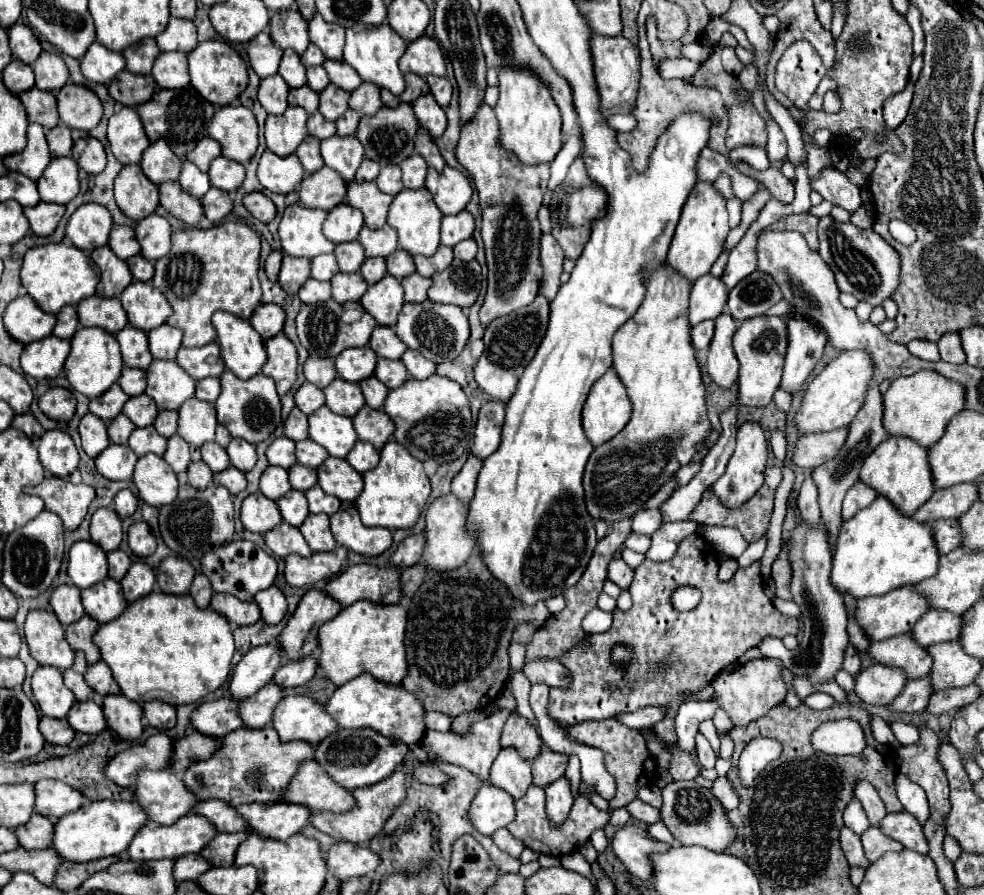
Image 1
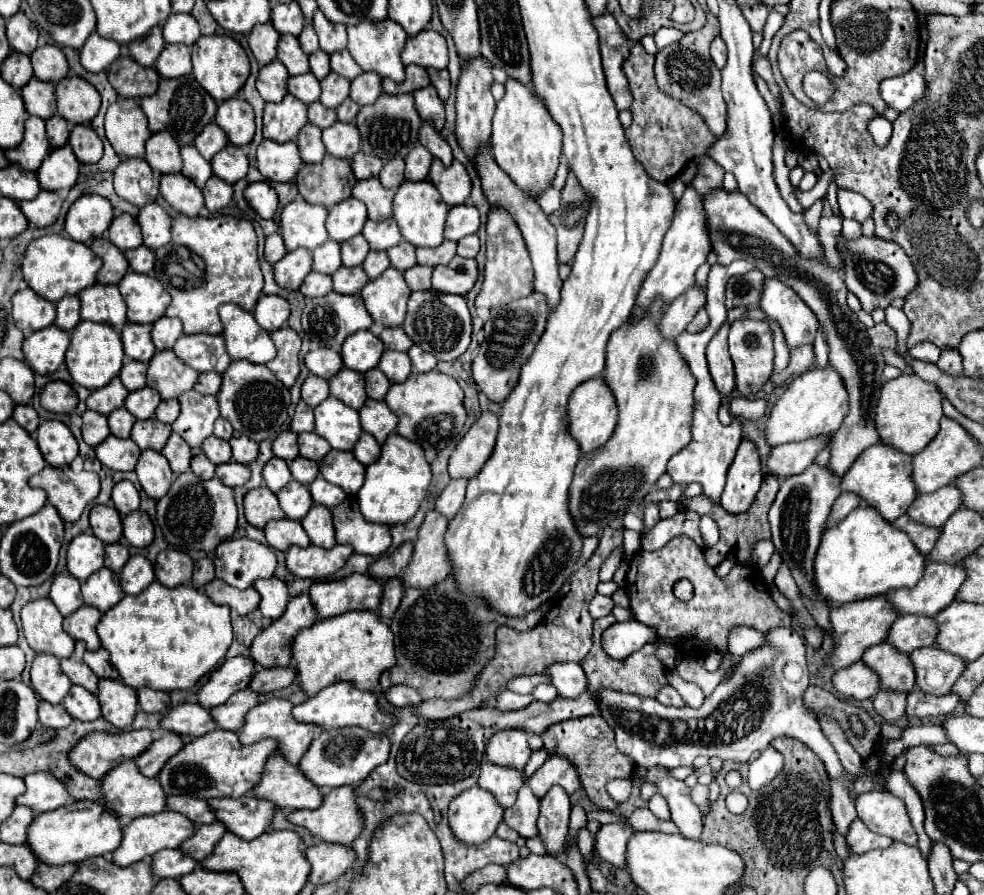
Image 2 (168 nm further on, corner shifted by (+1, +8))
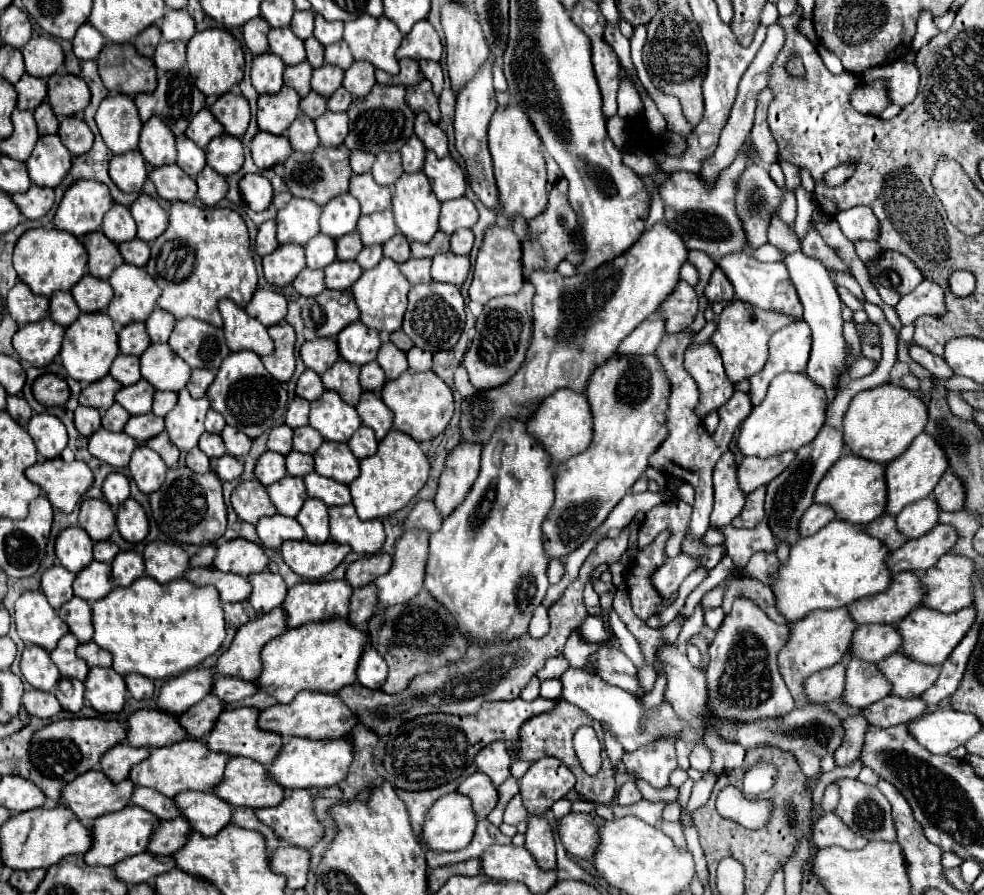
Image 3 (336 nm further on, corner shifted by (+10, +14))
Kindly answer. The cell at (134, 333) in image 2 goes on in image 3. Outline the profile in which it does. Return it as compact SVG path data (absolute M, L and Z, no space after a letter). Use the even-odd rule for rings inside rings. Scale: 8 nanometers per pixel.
M142 322L124 326L118 332L118 346L120 346L120 350L146 350L150 346L146 326Z

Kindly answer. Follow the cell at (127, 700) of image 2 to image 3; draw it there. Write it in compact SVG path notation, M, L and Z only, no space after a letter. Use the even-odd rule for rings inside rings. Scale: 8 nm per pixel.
M90 668L86 678L86 700L100 714L116 714L126 702L124 678L112 668Z

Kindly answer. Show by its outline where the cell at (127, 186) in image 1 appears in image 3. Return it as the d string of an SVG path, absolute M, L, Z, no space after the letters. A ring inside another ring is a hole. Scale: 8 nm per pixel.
M138 150L110 160L110 178L122 192L142 192L146 182L146 162Z

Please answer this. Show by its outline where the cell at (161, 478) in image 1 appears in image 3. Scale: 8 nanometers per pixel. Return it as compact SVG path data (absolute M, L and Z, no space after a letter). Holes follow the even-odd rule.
M140 444L134 448L132 460L130 460L130 474L136 486L144 494L152 494L162 486L166 470L168 468L162 462L162 458L154 450L150 450L146 444Z

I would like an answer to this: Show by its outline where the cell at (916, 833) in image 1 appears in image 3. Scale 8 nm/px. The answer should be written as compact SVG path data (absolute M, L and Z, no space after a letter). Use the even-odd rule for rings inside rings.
M840 780L840 802L836 814L856 832L868 840L896 840L894 820L890 814L890 802L878 790L878 786L864 784L860 780Z

